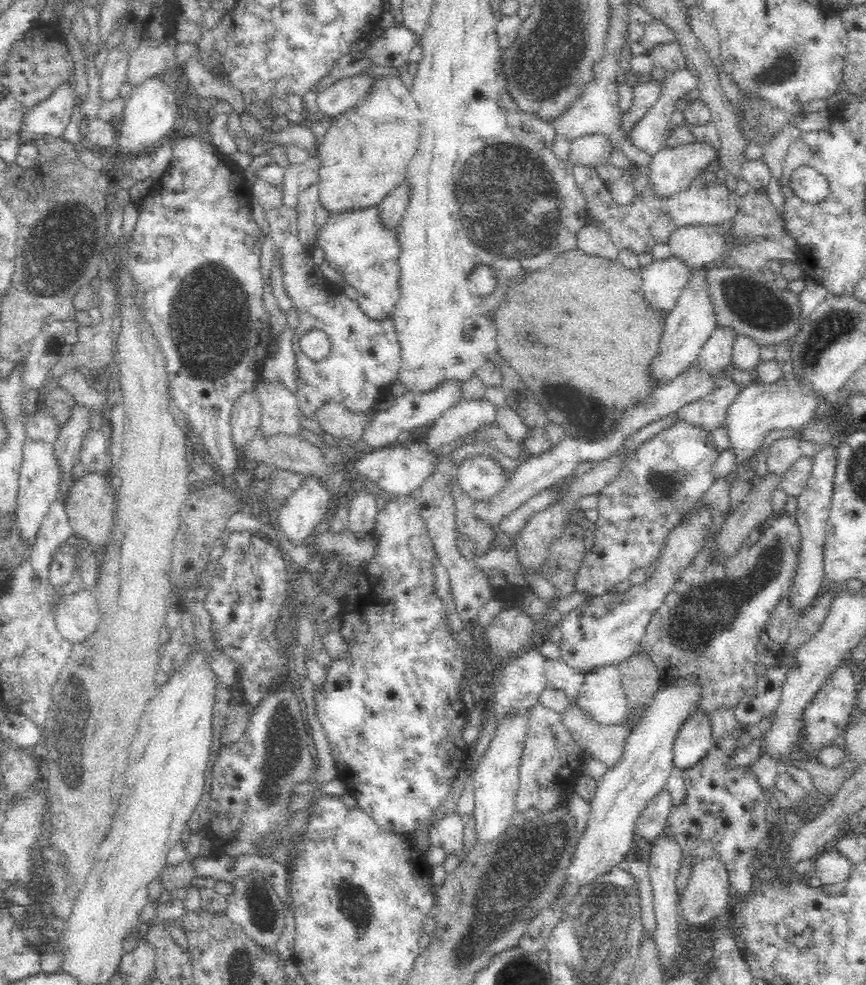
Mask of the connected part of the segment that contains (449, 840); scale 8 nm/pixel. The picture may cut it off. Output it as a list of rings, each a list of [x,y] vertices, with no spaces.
[[[456,812],[446,814],[427,830],[427,842],[441,846],[446,852],[458,851],[458,855],[460,855],[464,818]]]

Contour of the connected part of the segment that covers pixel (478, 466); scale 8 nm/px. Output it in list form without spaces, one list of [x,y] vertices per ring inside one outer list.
[[[484,456],[464,460],[460,470],[459,486],[472,500],[491,495],[502,483],[503,468]]]

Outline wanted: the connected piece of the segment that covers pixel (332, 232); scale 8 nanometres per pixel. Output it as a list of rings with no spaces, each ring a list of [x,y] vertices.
[[[377,209],[330,211],[326,222],[315,228],[313,245],[324,254],[323,262],[356,288],[358,308],[374,322],[388,321],[399,297],[398,269],[395,267],[398,245],[393,230],[384,230],[378,224]]]

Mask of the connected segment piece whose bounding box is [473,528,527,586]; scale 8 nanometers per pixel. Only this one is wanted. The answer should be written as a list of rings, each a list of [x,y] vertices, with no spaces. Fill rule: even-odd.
[[[523,528],[514,535],[510,535],[511,545],[505,549],[493,548],[480,556],[473,559],[474,565],[483,571],[484,569],[496,569],[503,572],[508,582],[514,582],[515,586],[526,585],[527,582],[523,575],[520,574],[520,561],[516,549],[516,542],[520,538]]]

